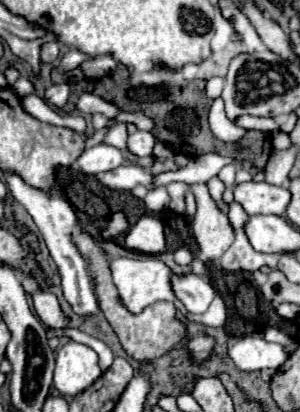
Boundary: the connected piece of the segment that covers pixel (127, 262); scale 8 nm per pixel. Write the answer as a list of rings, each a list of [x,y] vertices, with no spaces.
[[[144,254],[143,259],[114,258],[110,262],[114,284],[130,312],[140,312],[142,308],[160,302],[160,300],[176,300],[172,290],[172,272],[156,255]]]

